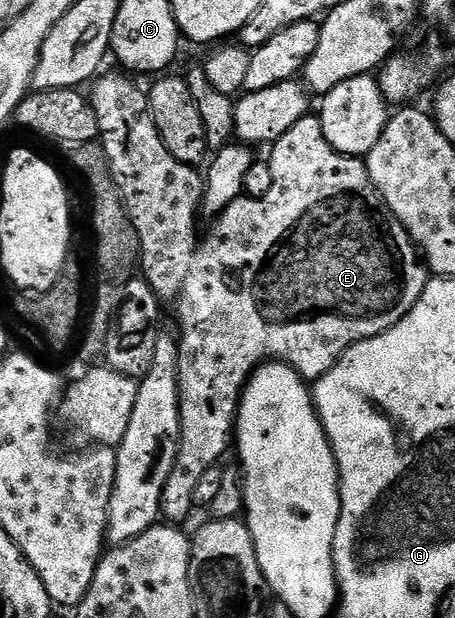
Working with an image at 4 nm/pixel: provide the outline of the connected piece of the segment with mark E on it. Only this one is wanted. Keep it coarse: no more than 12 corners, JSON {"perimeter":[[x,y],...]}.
{"perimeter":[[131,76],[98,138],[176,301],[184,523],[265,362],[319,382],[430,280],[319,116],[196,245],[202,173]]}

